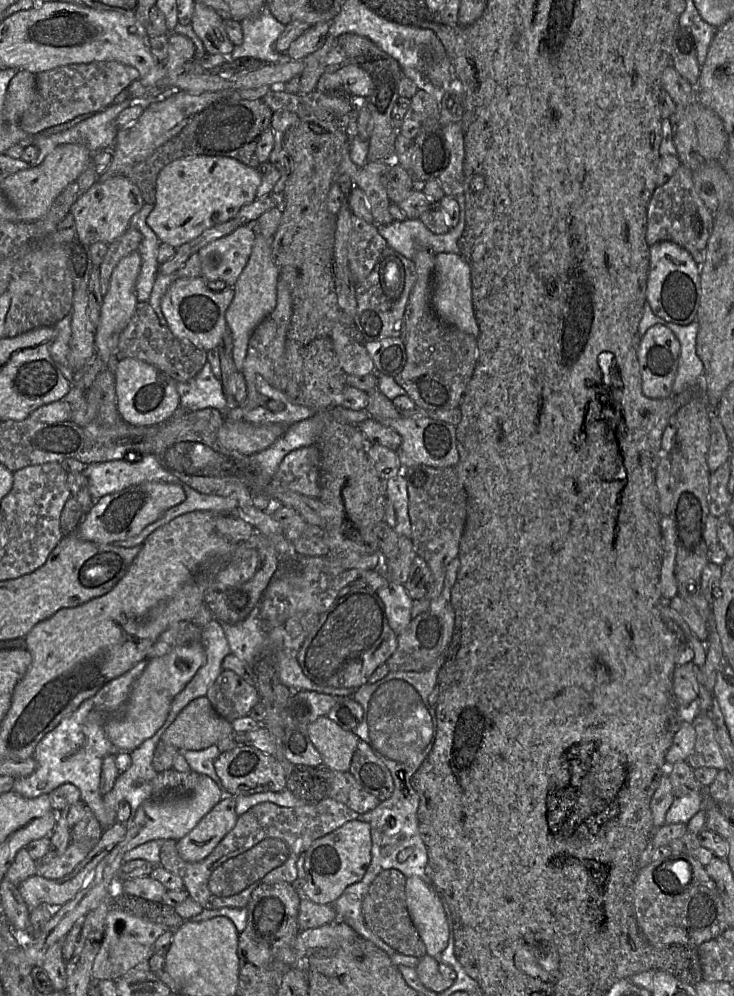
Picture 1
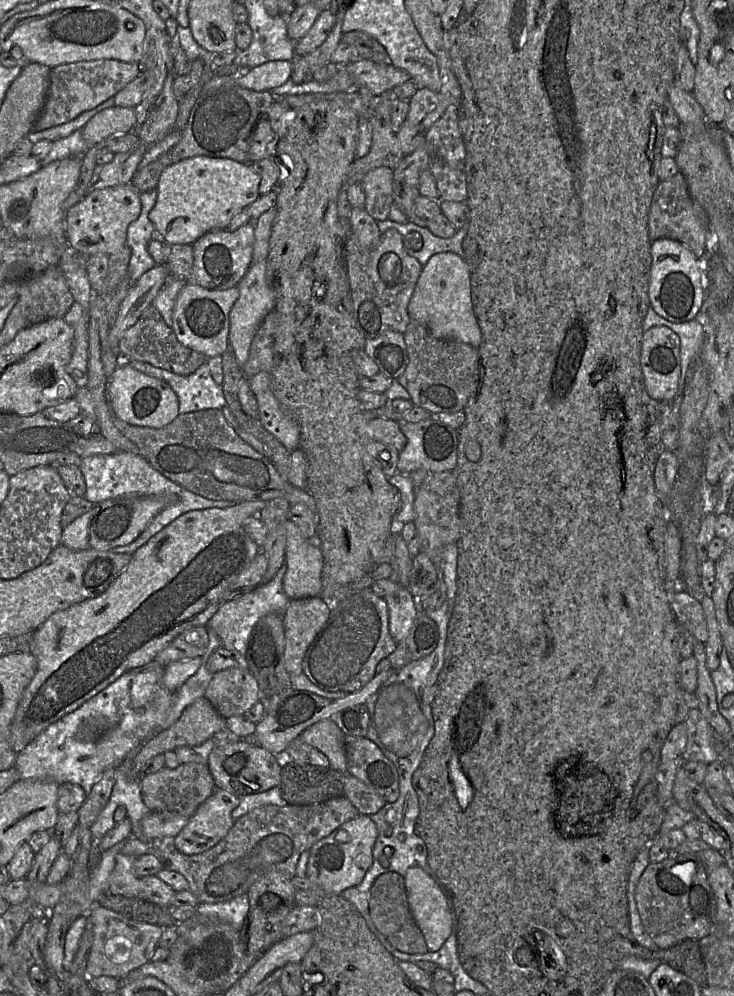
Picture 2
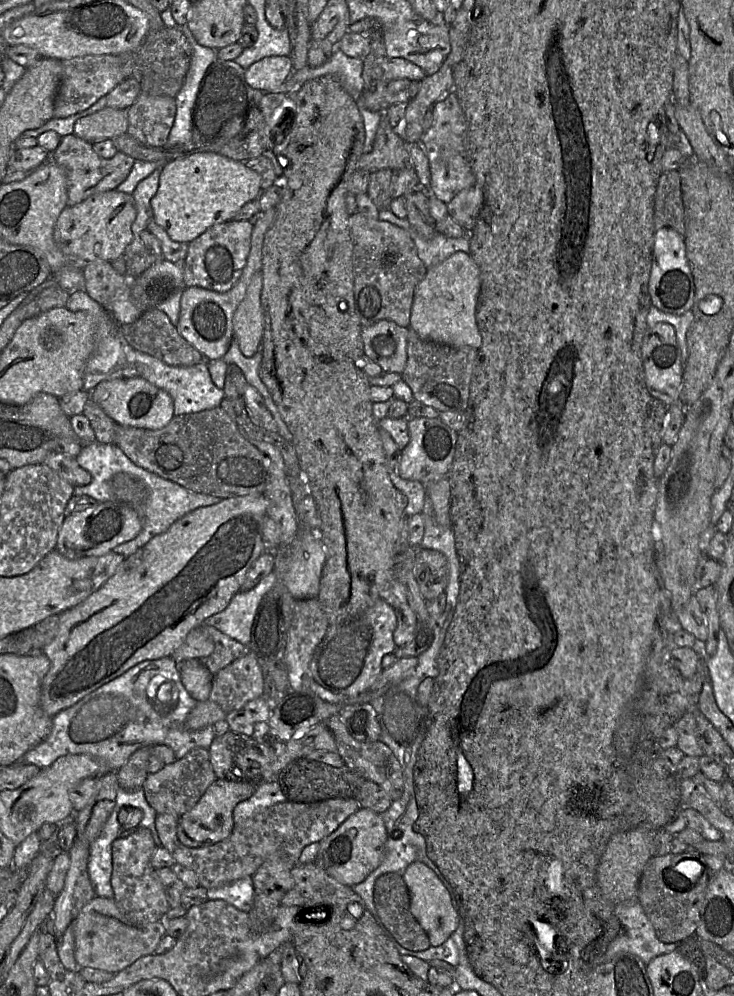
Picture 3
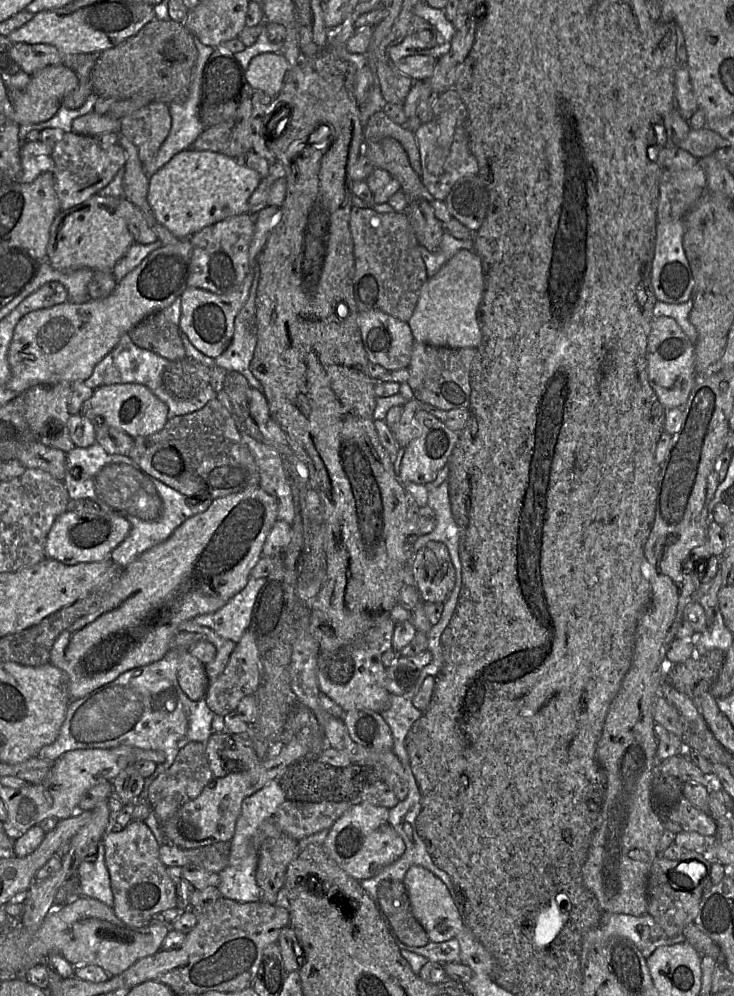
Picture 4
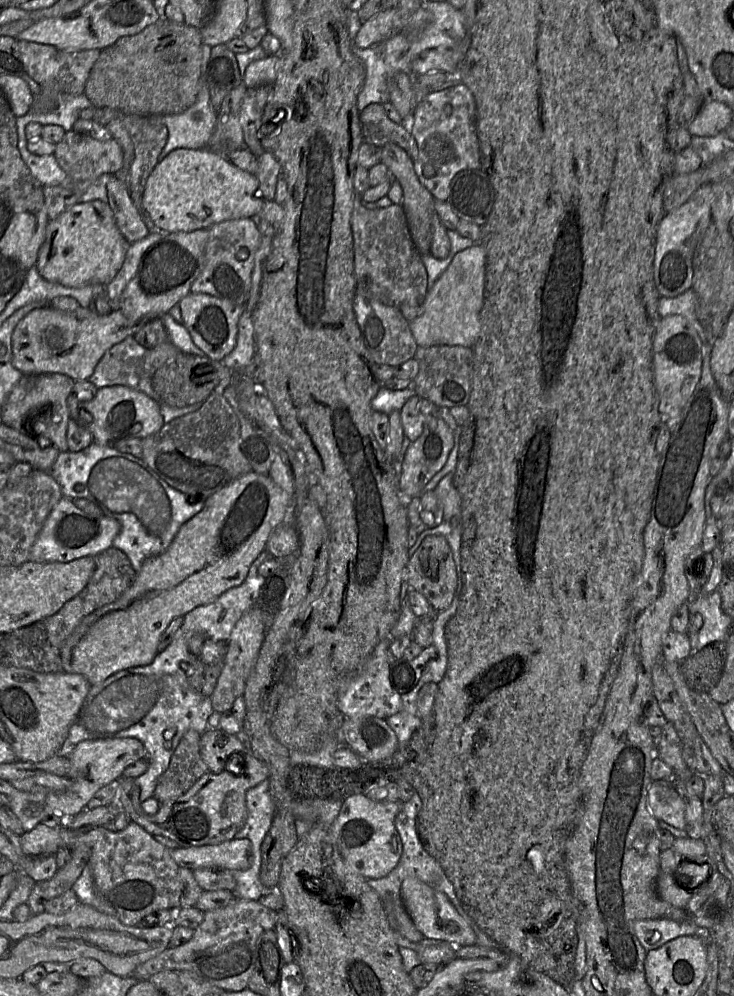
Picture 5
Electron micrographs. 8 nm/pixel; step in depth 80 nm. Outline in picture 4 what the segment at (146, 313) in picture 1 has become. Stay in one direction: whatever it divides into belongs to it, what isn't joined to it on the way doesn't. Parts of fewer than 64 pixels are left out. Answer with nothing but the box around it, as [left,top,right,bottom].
[129,311,187,361]

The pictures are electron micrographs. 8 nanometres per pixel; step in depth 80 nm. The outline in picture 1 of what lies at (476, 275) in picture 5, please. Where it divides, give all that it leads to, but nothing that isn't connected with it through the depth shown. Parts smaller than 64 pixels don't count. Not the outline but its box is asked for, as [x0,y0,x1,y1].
[431,253,479,337]

